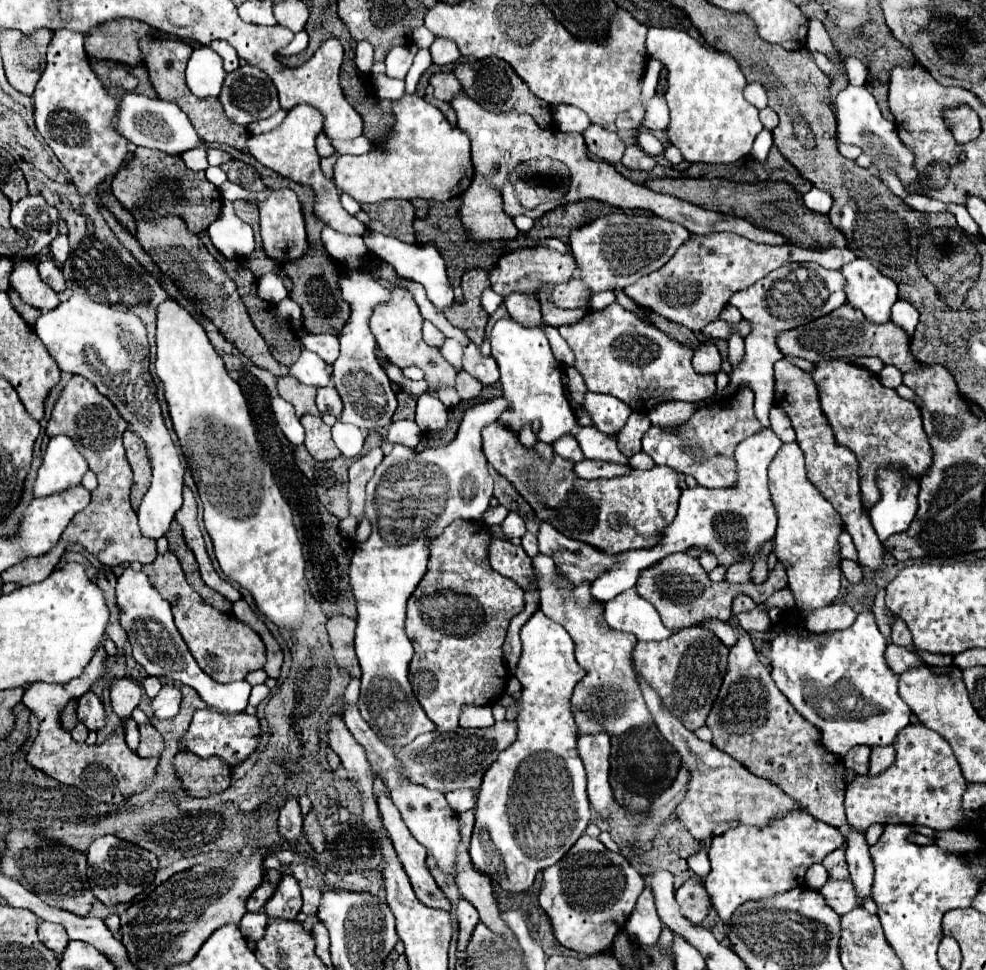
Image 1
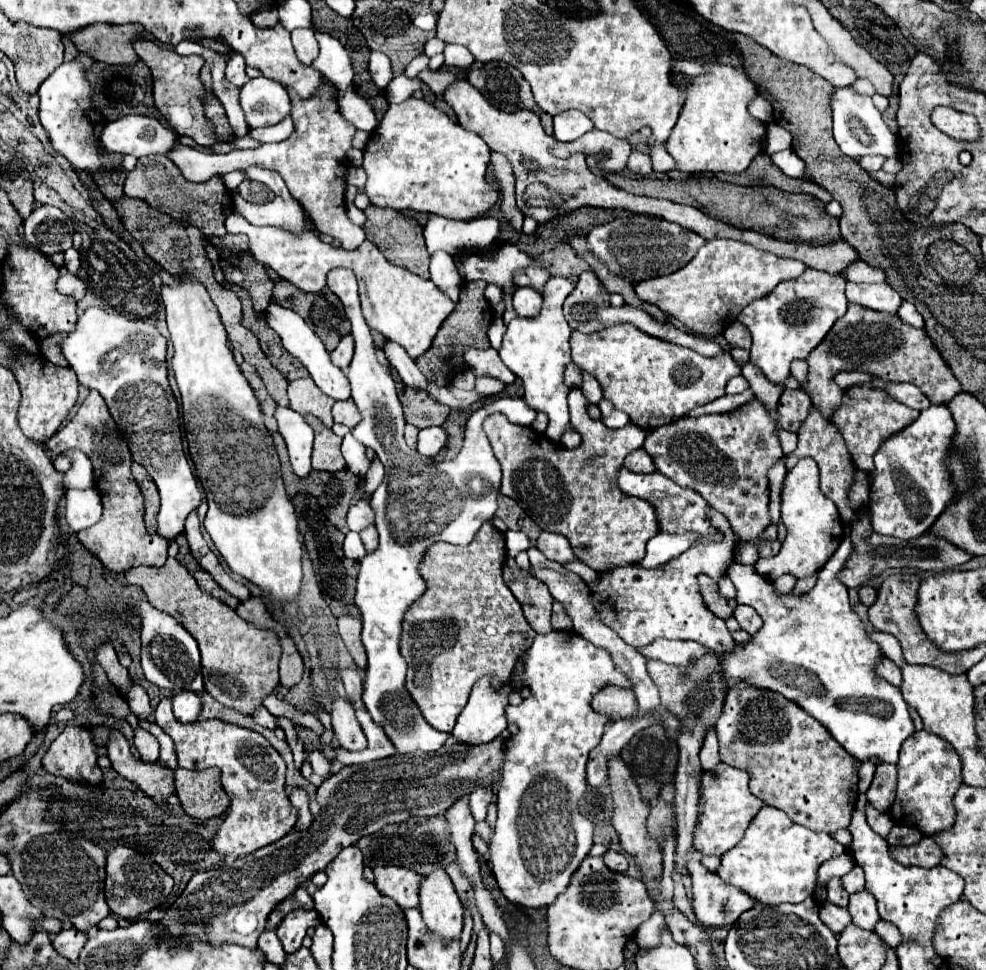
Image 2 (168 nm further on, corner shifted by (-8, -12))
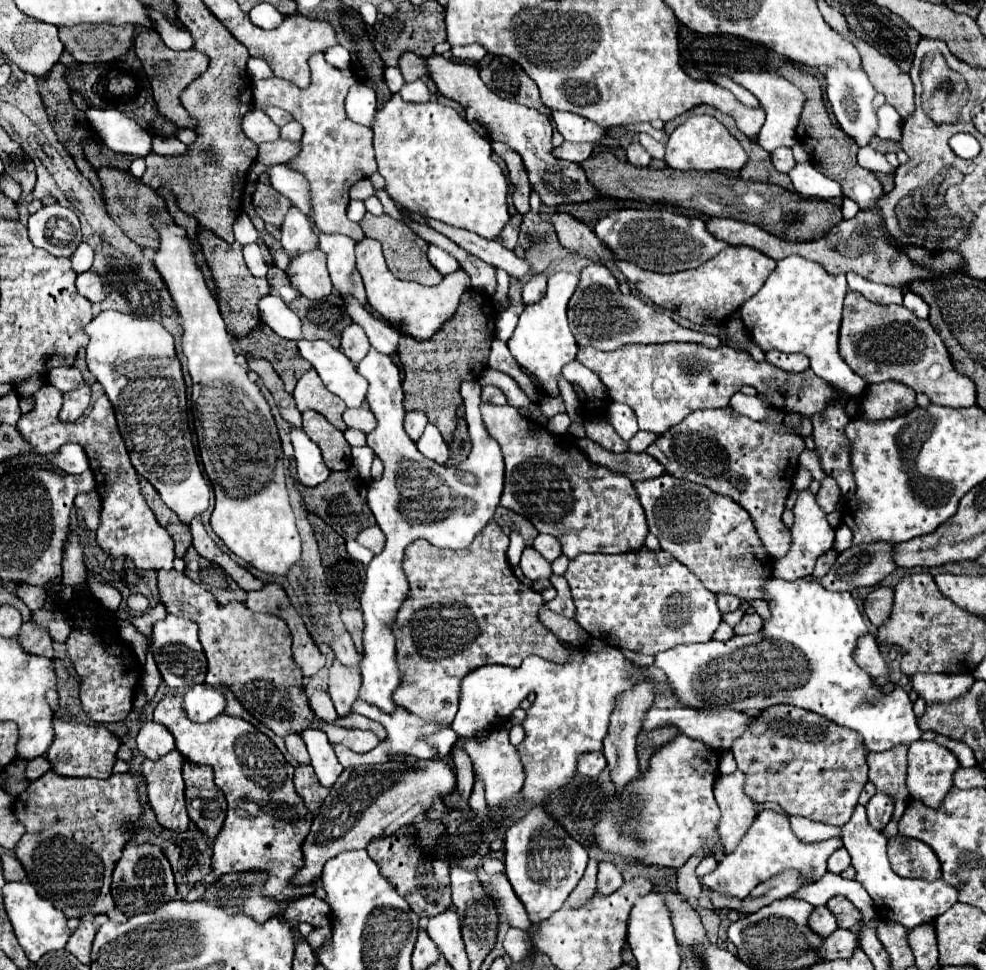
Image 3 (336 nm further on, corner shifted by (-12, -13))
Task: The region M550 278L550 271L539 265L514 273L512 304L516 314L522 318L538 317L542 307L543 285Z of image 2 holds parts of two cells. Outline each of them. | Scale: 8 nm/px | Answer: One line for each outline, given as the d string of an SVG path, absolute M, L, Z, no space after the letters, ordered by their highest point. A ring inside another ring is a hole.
M539 265L527 266L527 269L519 270L514 273L514 287L530 286L539 293L543 291L543 285L546 285L550 278L550 271Z
M530 286L516 287L513 291L512 304L516 314L522 318L538 317L542 307L542 293Z

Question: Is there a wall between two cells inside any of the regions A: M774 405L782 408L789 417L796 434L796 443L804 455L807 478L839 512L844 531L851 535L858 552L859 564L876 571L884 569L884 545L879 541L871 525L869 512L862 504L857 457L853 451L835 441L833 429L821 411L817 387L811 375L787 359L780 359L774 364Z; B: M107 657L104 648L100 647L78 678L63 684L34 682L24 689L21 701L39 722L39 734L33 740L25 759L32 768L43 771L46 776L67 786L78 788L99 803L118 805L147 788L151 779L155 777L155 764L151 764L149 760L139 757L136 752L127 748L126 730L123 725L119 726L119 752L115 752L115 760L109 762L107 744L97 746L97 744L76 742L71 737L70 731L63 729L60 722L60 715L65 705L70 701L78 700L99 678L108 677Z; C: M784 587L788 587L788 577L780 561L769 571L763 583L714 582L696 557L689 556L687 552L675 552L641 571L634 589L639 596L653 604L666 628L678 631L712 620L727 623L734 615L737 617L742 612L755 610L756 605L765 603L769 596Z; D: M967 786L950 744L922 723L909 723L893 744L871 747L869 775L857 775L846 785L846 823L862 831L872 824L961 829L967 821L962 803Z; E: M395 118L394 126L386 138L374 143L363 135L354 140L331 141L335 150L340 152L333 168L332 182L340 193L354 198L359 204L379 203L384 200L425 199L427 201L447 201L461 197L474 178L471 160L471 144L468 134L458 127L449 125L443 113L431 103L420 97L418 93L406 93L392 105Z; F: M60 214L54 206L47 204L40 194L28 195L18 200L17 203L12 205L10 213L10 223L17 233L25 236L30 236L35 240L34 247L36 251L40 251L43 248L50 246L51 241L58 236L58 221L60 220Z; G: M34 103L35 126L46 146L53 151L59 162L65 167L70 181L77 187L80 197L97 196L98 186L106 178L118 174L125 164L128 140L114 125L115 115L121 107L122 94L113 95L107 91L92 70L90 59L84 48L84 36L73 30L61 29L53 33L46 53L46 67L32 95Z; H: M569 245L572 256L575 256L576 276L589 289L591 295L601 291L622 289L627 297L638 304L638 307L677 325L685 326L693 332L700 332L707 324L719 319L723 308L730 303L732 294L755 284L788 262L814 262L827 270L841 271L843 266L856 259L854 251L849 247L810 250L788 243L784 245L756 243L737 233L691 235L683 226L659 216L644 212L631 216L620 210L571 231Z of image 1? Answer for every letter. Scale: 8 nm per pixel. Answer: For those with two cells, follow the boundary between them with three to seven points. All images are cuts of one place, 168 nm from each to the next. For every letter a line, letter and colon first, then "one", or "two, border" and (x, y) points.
A: one
B: one
C: two, border (756, 604), (748, 595), (740, 593), (731, 603), (733, 615)
D: two, border (893, 744), (895, 756), (890, 766), (878, 773), (869, 775)
E: two, border (374, 143), (373, 149), (366, 153), (345, 153), (341, 155)
F: one
G: one
H: two, border (692, 235), (660, 267), (641, 276), (622, 289)

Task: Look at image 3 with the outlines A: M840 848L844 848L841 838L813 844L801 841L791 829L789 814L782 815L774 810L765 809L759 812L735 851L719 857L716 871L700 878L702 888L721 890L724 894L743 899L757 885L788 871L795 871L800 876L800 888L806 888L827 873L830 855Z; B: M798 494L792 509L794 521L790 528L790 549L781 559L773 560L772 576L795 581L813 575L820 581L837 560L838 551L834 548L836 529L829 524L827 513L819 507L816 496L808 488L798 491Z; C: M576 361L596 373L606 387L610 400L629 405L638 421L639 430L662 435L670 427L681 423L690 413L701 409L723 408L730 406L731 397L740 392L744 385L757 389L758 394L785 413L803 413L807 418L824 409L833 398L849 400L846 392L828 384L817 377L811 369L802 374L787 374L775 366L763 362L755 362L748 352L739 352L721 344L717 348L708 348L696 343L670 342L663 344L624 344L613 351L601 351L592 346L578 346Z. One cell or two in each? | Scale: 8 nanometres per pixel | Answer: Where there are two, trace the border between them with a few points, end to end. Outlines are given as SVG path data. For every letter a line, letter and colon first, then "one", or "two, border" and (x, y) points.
A: one
B: two, border (834, 548), (827, 550), (815, 562), (811, 571), (812, 574)
C: one

